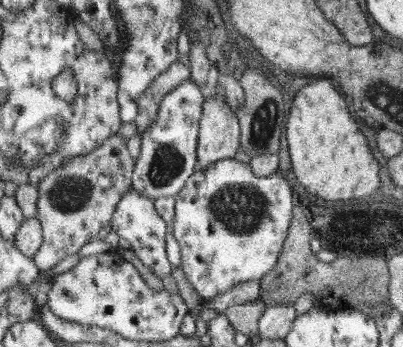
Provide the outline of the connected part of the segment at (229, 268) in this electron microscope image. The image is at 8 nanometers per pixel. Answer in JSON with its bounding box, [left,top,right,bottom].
[173,158,293,303]

